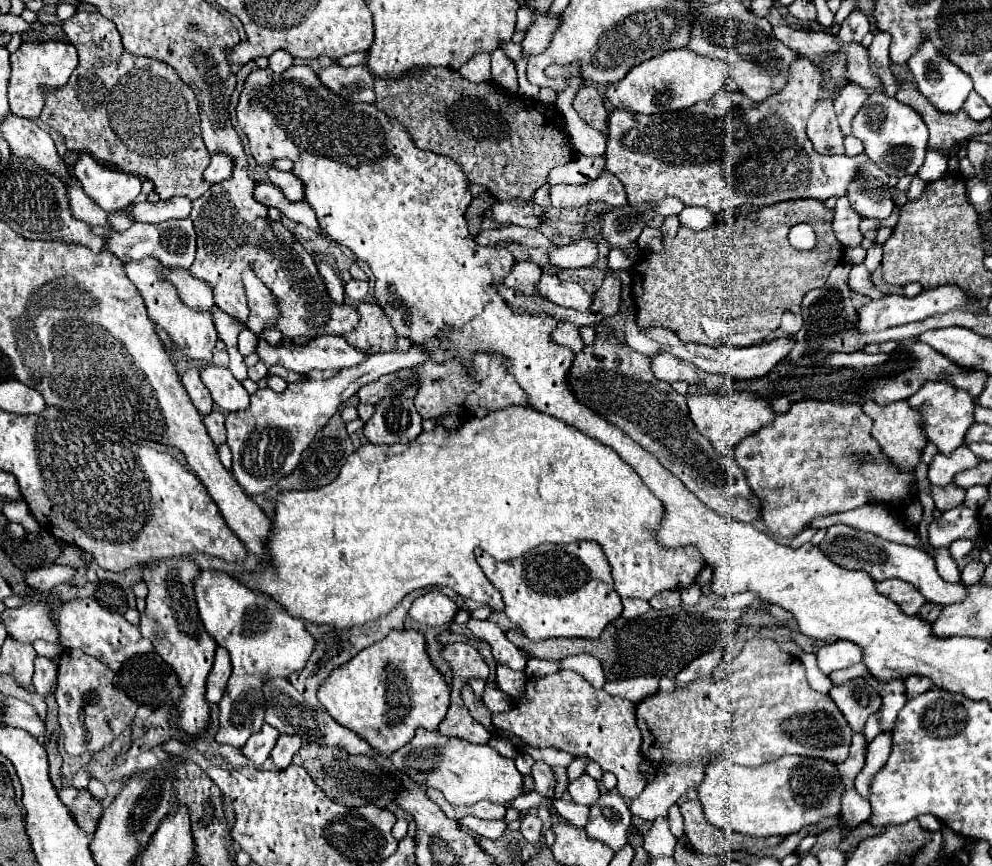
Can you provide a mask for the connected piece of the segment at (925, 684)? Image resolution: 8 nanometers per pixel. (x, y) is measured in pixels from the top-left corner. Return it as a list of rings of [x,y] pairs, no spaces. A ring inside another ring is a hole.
[[[911,675],[911,677],[905,679],[905,695],[907,695],[907,699],[915,697],[919,693],[925,693],[931,687],[933,687],[933,683],[929,683],[929,679],[925,679],[921,675]]]

